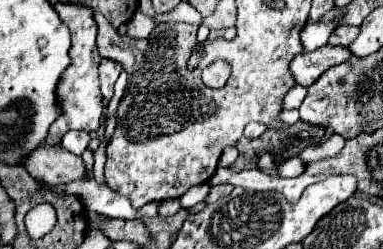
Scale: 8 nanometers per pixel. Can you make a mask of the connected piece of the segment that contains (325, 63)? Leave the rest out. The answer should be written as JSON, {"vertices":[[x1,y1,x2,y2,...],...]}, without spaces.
{"vertices":[[322,46,314,52,302,52,298,54,292,62,290,62,290,72,294,76,294,80,300,86,310,86,314,84,322,72,326,72,332,66,338,66,342,62,346,62,350,58,350,50,348,48,340,48,340,46]]}

